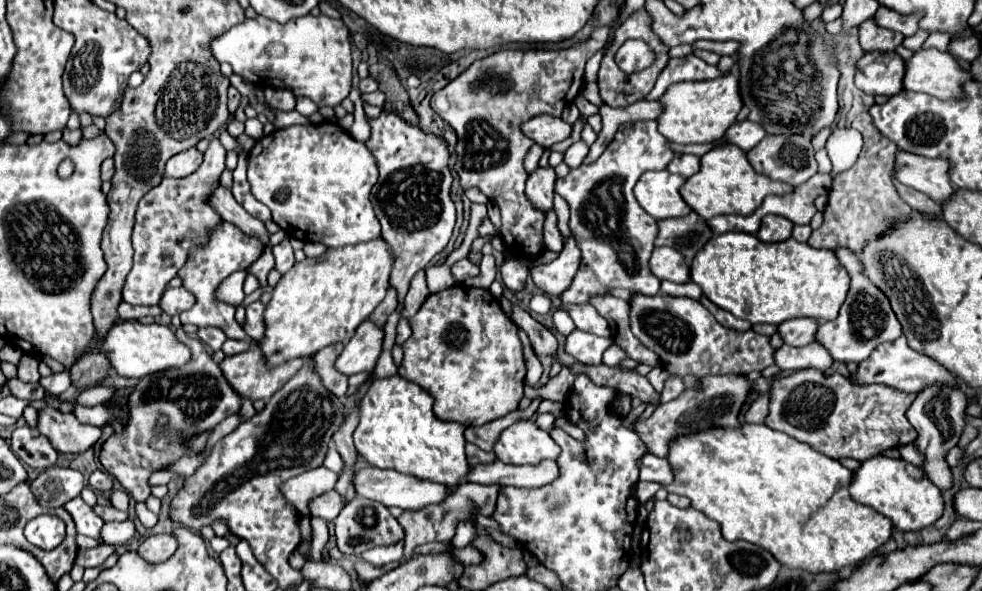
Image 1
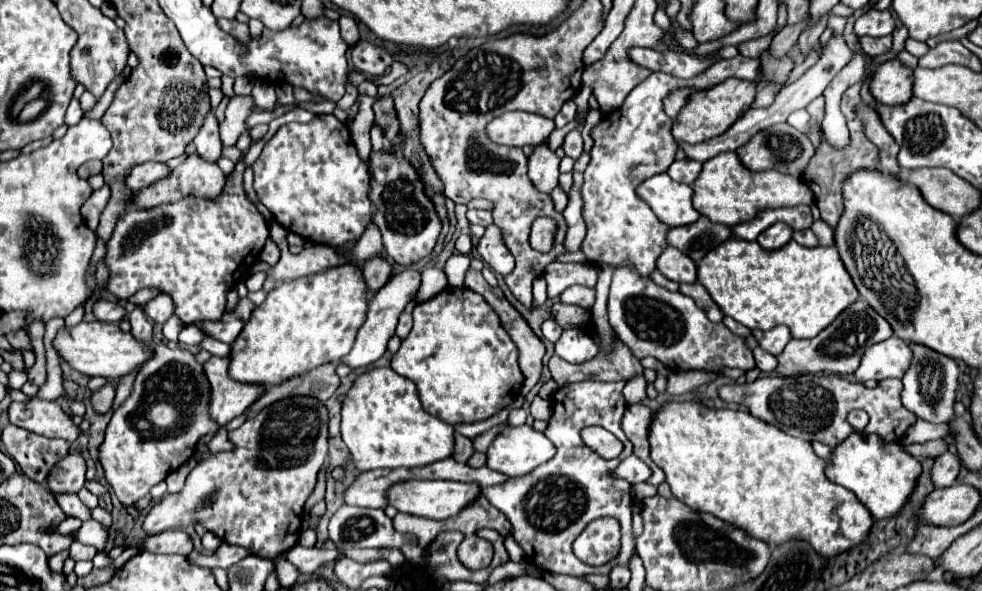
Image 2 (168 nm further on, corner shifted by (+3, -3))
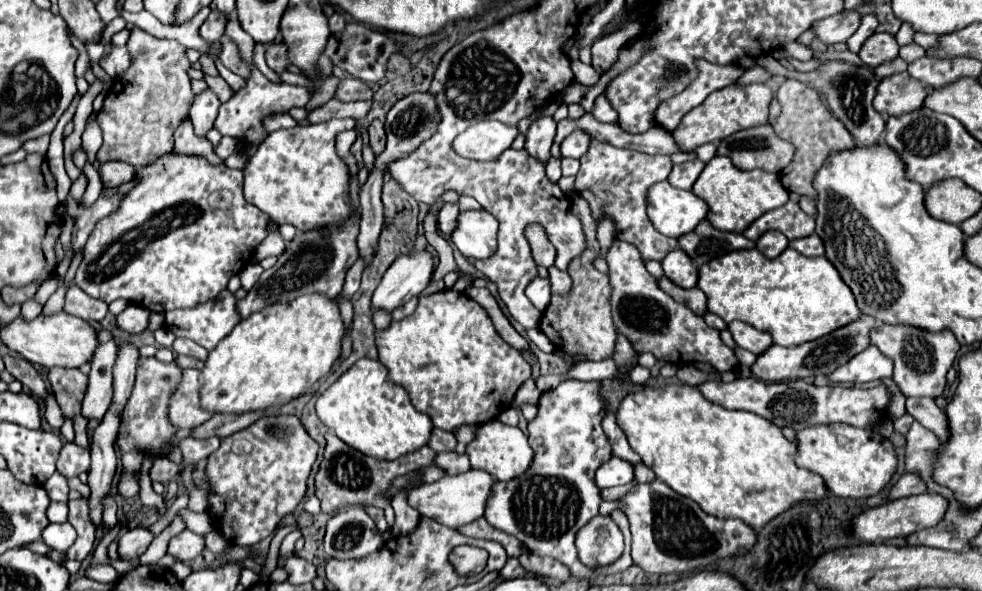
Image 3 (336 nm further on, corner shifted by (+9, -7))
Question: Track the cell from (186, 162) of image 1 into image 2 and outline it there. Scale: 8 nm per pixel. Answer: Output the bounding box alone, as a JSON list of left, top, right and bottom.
[124,162,168,190]

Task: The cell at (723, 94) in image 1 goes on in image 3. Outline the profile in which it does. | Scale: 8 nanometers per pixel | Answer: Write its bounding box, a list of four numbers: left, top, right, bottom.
[672,84,774,152]

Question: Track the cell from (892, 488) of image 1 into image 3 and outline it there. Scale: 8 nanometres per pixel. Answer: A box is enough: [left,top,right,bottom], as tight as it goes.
[796,424,898,498]

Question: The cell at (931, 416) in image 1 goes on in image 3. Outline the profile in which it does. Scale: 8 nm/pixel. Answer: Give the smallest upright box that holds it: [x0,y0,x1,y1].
[870,324,960,400]

